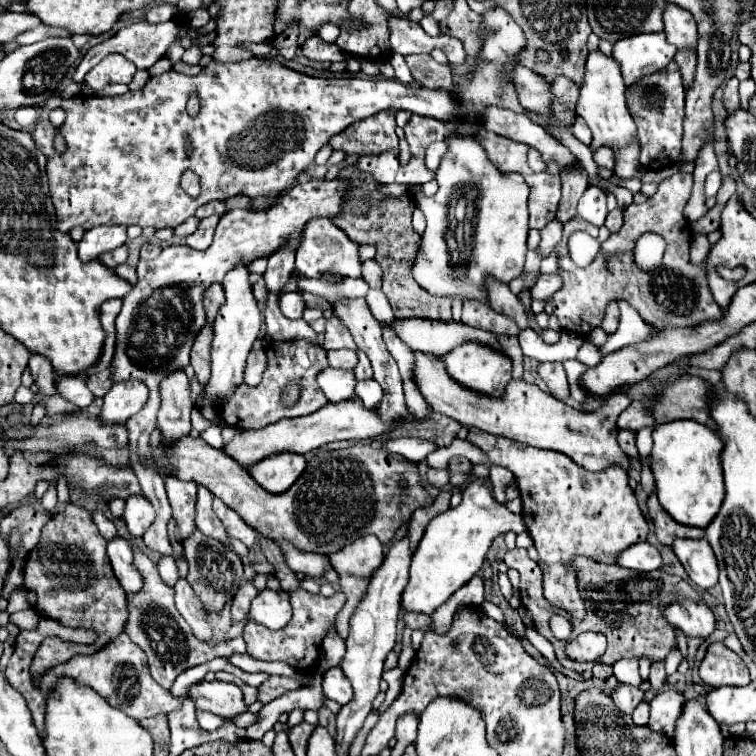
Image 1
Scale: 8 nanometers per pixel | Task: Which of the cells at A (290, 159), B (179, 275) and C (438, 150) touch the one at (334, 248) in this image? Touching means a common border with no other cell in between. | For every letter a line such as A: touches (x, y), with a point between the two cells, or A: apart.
A: apart
B: touches (304, 227)
C: apart

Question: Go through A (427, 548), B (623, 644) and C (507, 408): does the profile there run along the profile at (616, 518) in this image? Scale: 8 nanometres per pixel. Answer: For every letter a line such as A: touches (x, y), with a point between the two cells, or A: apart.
A: touches (523, 521)
B: touches (578, 581)
C: touches (548, 449)

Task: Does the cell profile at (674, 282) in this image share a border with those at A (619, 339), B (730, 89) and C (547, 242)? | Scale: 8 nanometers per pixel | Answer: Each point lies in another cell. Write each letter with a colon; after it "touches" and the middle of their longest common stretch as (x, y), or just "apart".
A: touches (637, 311)
B: apart
C: touches (553, 248)

